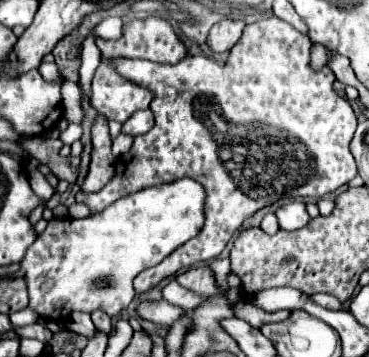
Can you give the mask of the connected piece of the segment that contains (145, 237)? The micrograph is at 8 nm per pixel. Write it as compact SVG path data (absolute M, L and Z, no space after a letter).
M186 177L168 185L148 187L138 193L126 195L116 203L112 203L110 207L106 207L102 213L96 213L86 219L76 219L76 221L52 219L46 231L36 237L36 241L28 247L24 259L20 261L24 279L28 283L30 307L38 311L40 317L58 323L66 321L74 311L92 313L98 307L102 307L108 315L118 315L122 309L130 305L130 301L136 295L132 287L134 277L140 271L158 265L164 257L168 257L172 251L176 251L180 245L184 245L202 231L204 203L206 203L206 191L202 191L202 185Z

